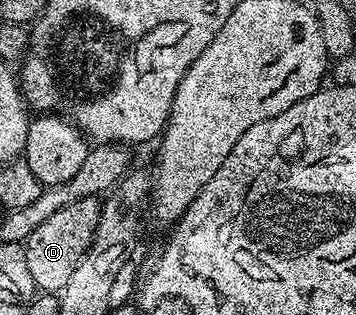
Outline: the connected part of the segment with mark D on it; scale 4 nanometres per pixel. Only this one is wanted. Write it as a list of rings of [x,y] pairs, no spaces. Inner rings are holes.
[[[99,197],[83,198],[58,212],[54,216],[38,224],[38,228],[23,243],[26,252],[26,264],[30,268],[30,276],[34,276],[34,284],[40,292],[58,292],[66,288],[70,276],[82,260],[84,253],[90,248],[100,220],[102,202]]]

